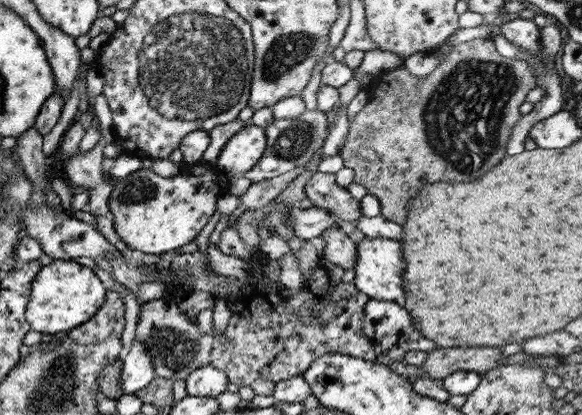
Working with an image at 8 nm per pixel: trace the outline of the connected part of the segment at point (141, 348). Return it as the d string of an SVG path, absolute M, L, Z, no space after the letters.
M133 341L122 365L121 393L134 394L135 391L147 387L155 376L149 349L143 343Z

